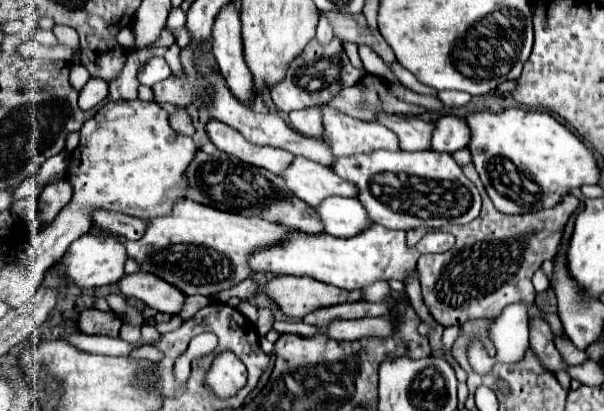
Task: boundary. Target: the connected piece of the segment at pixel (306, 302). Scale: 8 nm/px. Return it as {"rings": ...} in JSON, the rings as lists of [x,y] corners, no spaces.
{"rings":[[[308,275],[274,277],[262,287],[262,291],[268,293],[278,303],[280,311],[292,319],[302,319],[304,315],[326,305],[338,305],[338,303],[364,299],[364,293],[358,289],[346,291],[328,283],[314,281]]]}

